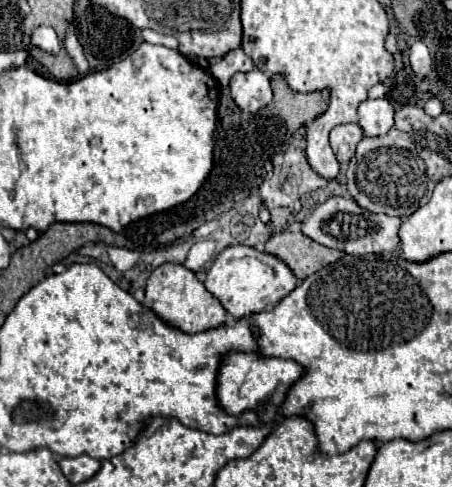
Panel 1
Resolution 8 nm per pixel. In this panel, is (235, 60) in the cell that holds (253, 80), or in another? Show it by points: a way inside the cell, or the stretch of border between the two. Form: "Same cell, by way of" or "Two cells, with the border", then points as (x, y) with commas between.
Two cells, with the border (228, 85), (229, 80), (236, 73), (253, 71), (256, 68)

